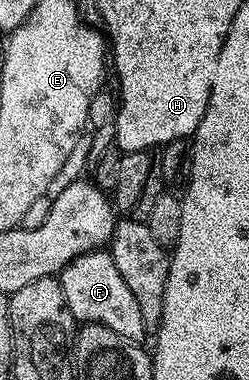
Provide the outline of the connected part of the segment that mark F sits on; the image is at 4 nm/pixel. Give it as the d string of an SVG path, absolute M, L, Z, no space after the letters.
M108 249L92 250L83 256L75 256L71 264L61 269L59 275L63 288L63 300L67 300L67 308L74 320L90 326L111 328L128 342L144 343L147 327L143 324L143 315L139 313L139 304L135 300L131 288L119 276L119 268L115 268L115 260Z

